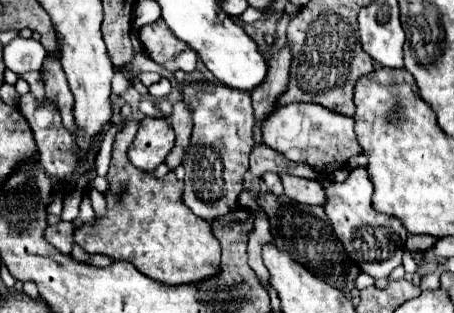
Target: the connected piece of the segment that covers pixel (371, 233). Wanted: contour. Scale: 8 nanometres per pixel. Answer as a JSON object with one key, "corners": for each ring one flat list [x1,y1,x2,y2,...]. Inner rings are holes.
{"corners":[[355,168,349,178,341,184,333,182,325,188,327,202,325,202,325,214,331,220,333,232,343,242,347,254,351,260,359,262,365,256,365,262,383,262,389,258,389,254,403,254,403,244,407,240,407,230,401,226,401,222,393,216,379,214,371,208,371,196,373,196,373,184,367,176,365,168]]}

